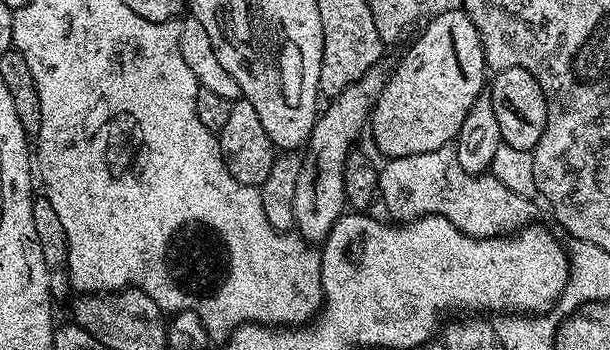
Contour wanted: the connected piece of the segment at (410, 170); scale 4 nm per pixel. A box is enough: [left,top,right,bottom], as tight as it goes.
[378,145,536,239]

